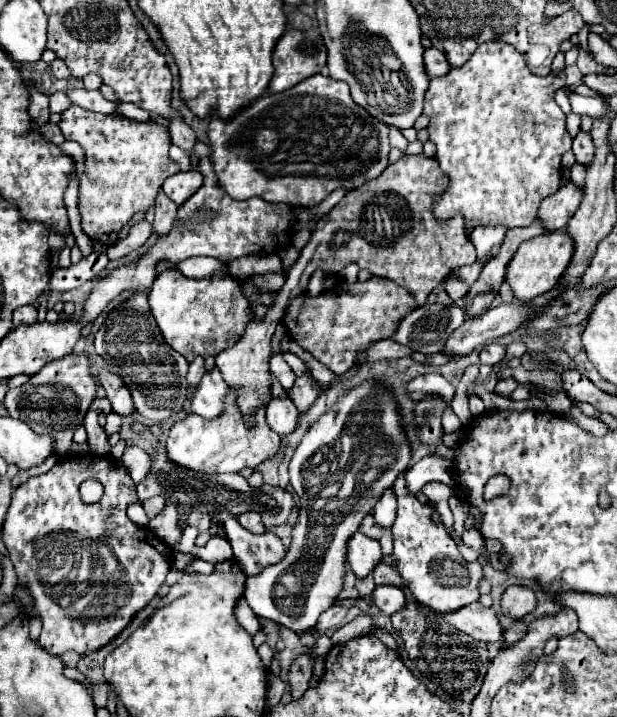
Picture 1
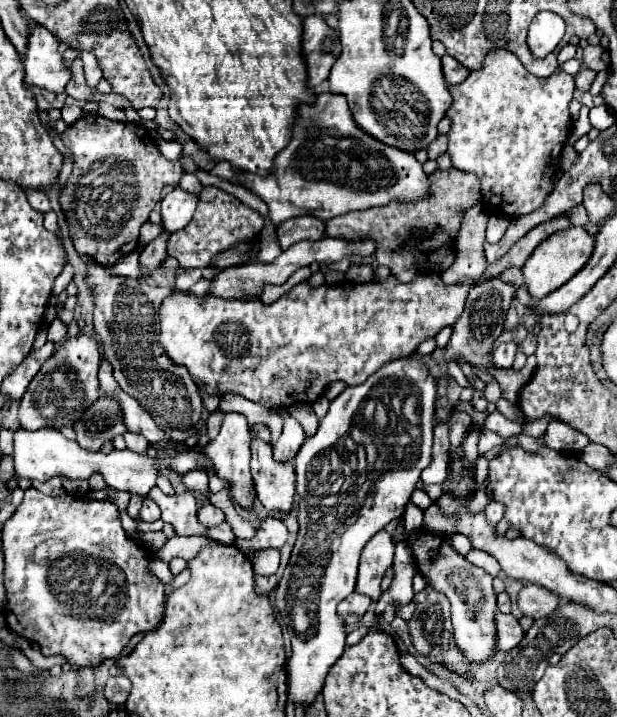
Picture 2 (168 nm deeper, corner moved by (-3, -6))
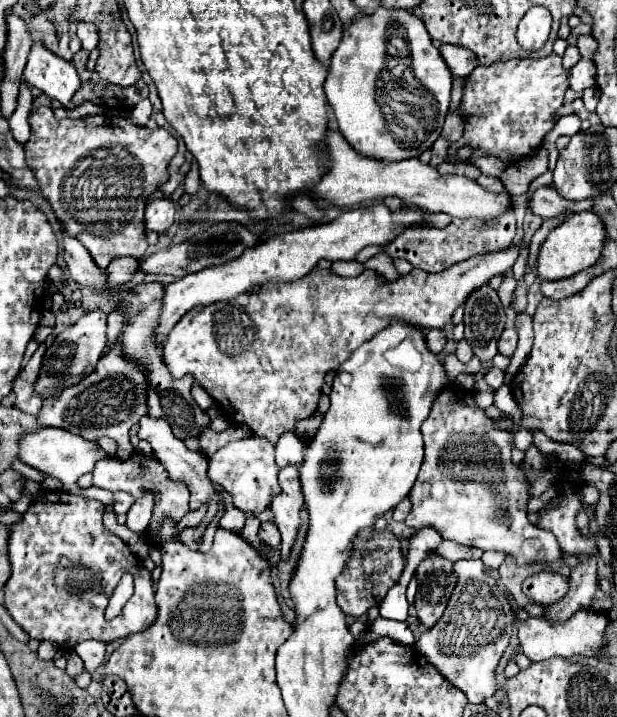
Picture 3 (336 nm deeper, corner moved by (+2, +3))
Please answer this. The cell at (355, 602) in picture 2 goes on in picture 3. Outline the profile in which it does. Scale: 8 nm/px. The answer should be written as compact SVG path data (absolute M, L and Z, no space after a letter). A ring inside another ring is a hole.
M362 528L352 544L354 554L350 556L342 574L336 578L336 604L346 616L360 618L370 608L378 606L388 594L388 590L394 584L398 584L404 570L404 554L400 540L388 528L386 530Z

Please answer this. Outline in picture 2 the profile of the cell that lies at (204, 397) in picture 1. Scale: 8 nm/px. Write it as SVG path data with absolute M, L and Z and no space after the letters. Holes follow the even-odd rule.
M217 409L215 413L223 415L219 435L205 446L197 443L193 447L207 453L213 459L217 475L231 483L233 501L237 505L241 505L243 509L249 509L255 501L255 489L253 489L253 479L251 479L251 473L249 473L249 425L247 425L247 419L241 413L231 413L231 411L221 411L221 409Z

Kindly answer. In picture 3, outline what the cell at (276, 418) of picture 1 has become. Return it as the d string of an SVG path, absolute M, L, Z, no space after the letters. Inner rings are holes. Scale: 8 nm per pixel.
M286 432L280 438L280 444L276 444L276 464L278 464L278 468L286 468L290 464L298 466L302 462L304 462L304 442L296 434Z

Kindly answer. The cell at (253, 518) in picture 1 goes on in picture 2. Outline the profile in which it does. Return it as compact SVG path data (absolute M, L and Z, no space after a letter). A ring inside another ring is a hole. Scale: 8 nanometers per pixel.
M265 517L257 531L255 537L249 539L249 547L253 549L281 549L287 541L287 527L281 519L275 517Z

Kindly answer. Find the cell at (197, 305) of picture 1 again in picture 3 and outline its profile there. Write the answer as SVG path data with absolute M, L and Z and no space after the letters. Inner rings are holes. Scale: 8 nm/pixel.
M518 246L514 248L506 248L504 252L494 252L490 256L476 256L474 260L468 260L464 264L456 264L452 268L446 268L444 272L438 272L438 274L428 274L424 270L418 270L414 268L410 274L406 276L400 276L396 282L380 282L378 280L378 274L374 270L364 270L360 276L356 278L342 278L342 276L336 276L332 270L320 270L320 268L314 268L308 276L300 278L300 280L292 280L292 282L266 282L262 284L262 290L258 294L250 292L250 294L242 294L242 296L236 296L232 300L224 300L224 302L216 302L216 304L210 304L210 306L204 306L204 308L194 308L192 312L188 312L188 316L184 316L180 320L180 324L176 324L176 328L172 328L172 332L168 334L168 344L164 346L164 364L168 366L168 370L172 372L172 376L176 378L182 378L186 372L192 374L196 378L196 382L200 382L204 386L204 390L214 398L214 402L224 410L222 416L230 422L236 422L240 426L248 426L256 436L264 436L268 438L272 444L278 442L278 438L284 434L284 432L294 432L296 430L296 422L298 420L306 420L310 418L314 412L316 412L316 406L318 406L318 400L320 400L320 392L322 392L322 382L324 382L324 376L328 372L334 372L348 356L350 352L354 352L360 344L368 342L376 332L384 330L392 318L396 320L404 320L404 322L410 322L410 324L418 324L418 328L424 328L424 332L432 330L432 328L444 328L444 324L452 318L454 310L464 302L464 298L480 288L482 284L488 284L488 280L492 276L500 276L502 272L510 270L518 258Z

